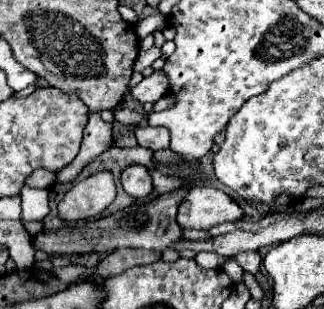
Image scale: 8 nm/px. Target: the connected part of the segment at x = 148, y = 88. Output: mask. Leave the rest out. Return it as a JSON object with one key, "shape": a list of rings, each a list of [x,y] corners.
{"shape":[[[154,71],[150,77],[144,77],[132,91],[130,95],[136,97],[140,103],[154,103],[160,97],[164,97],[168,93],[166,87],[166,77],[160,71]]]}

